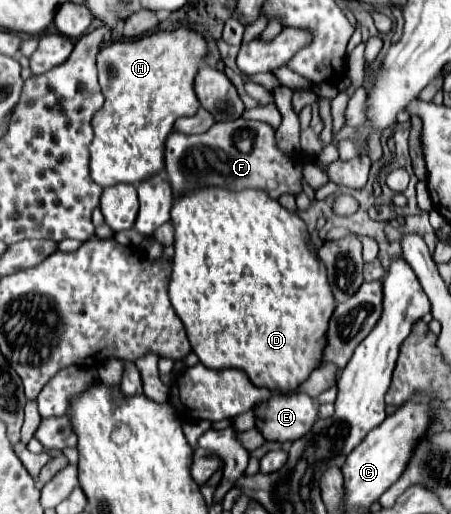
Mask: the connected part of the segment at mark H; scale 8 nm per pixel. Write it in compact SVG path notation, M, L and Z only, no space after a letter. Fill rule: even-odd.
M185 28L173 32L151 32L139 40L119 40L101 48L97 54L99 84L105 96L105 104L95 112L91 126L95 138L89 146L89 170L95 184L109 188L115 184L139 186L143 180L155 176L165 166L165 140L173 130L173 124L181 116L193 116L199 108L199 100L193 90L193 78L199 70L201 60L207 54L203 36Z

